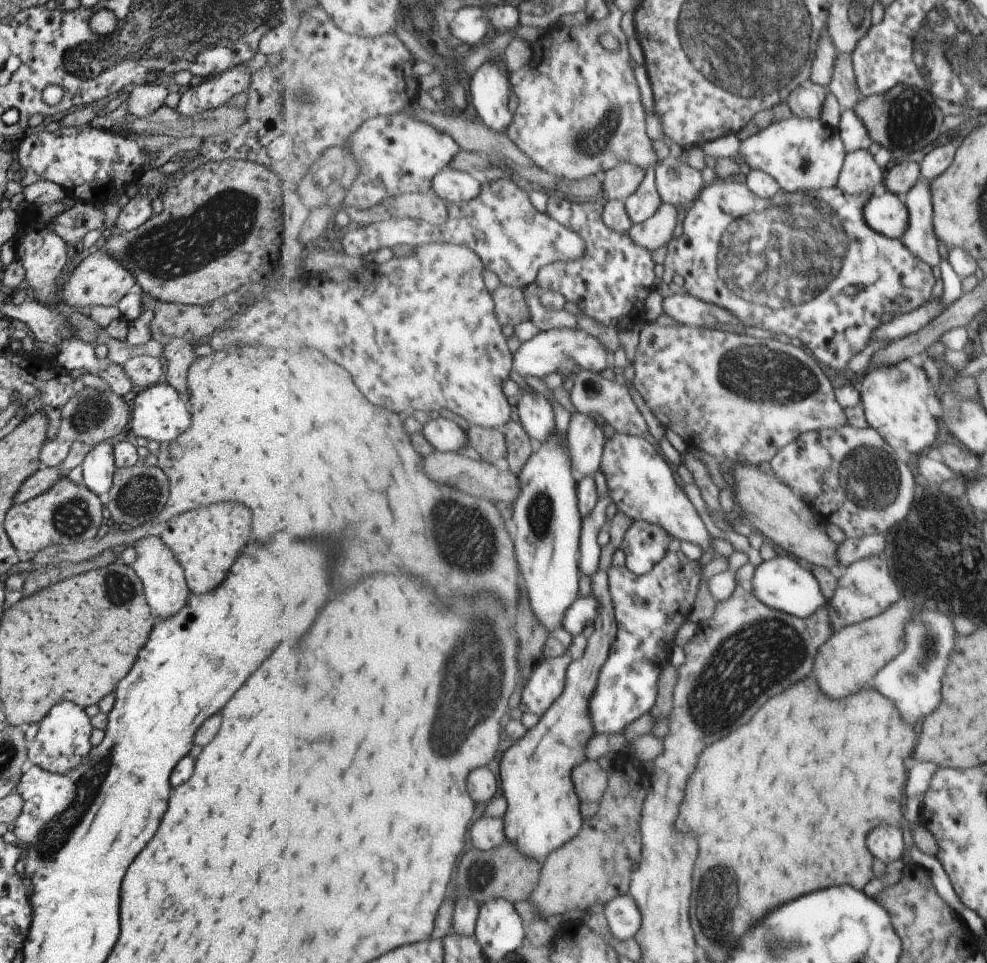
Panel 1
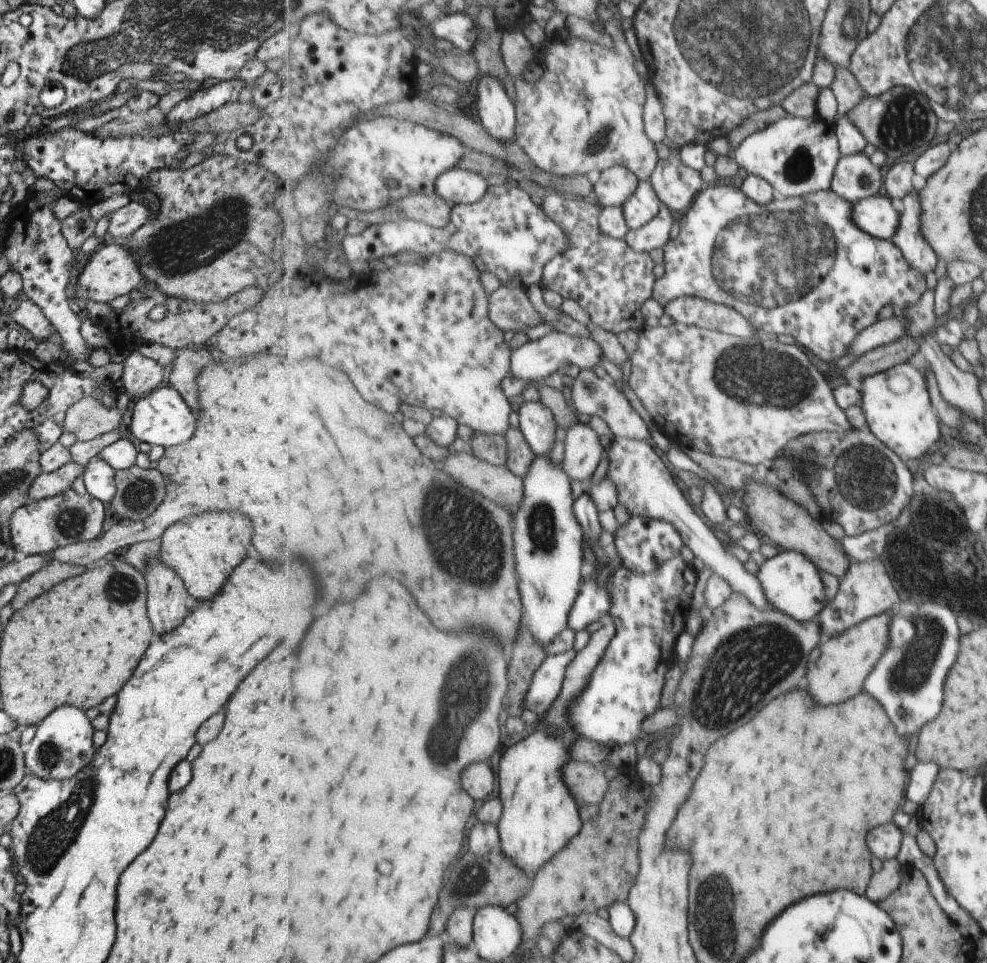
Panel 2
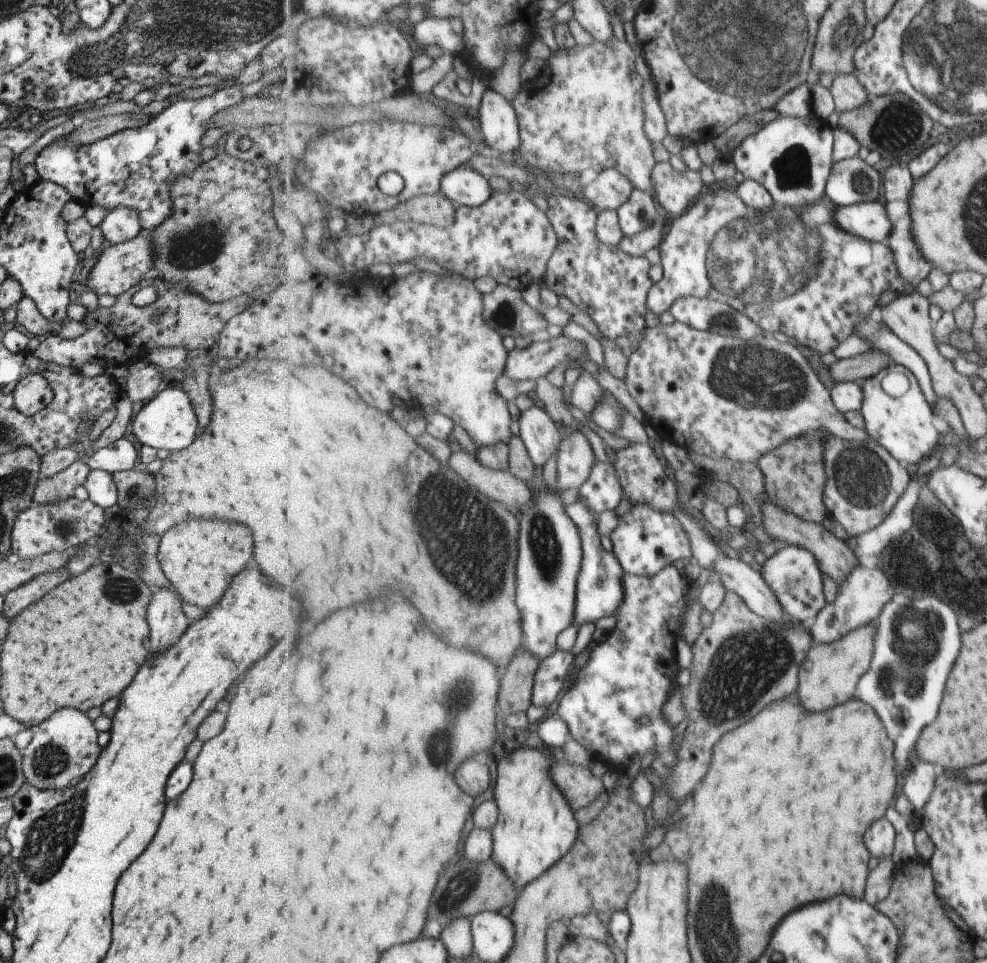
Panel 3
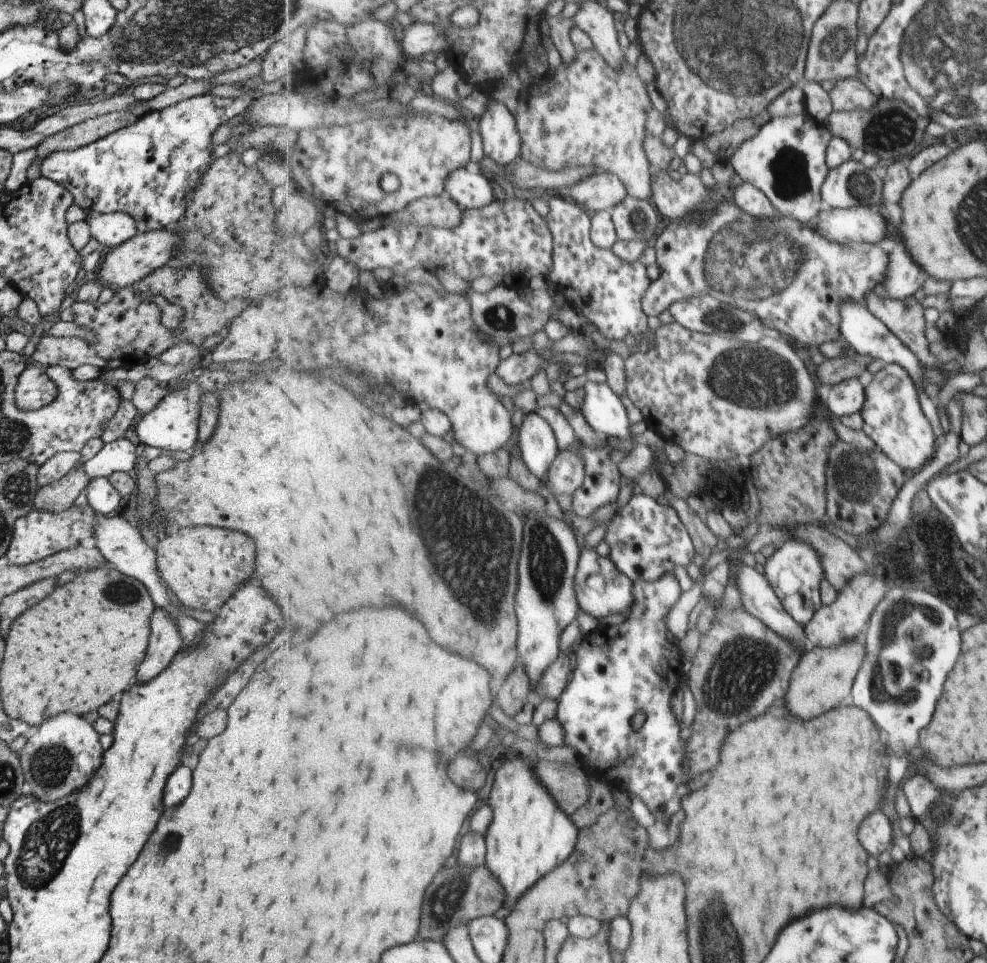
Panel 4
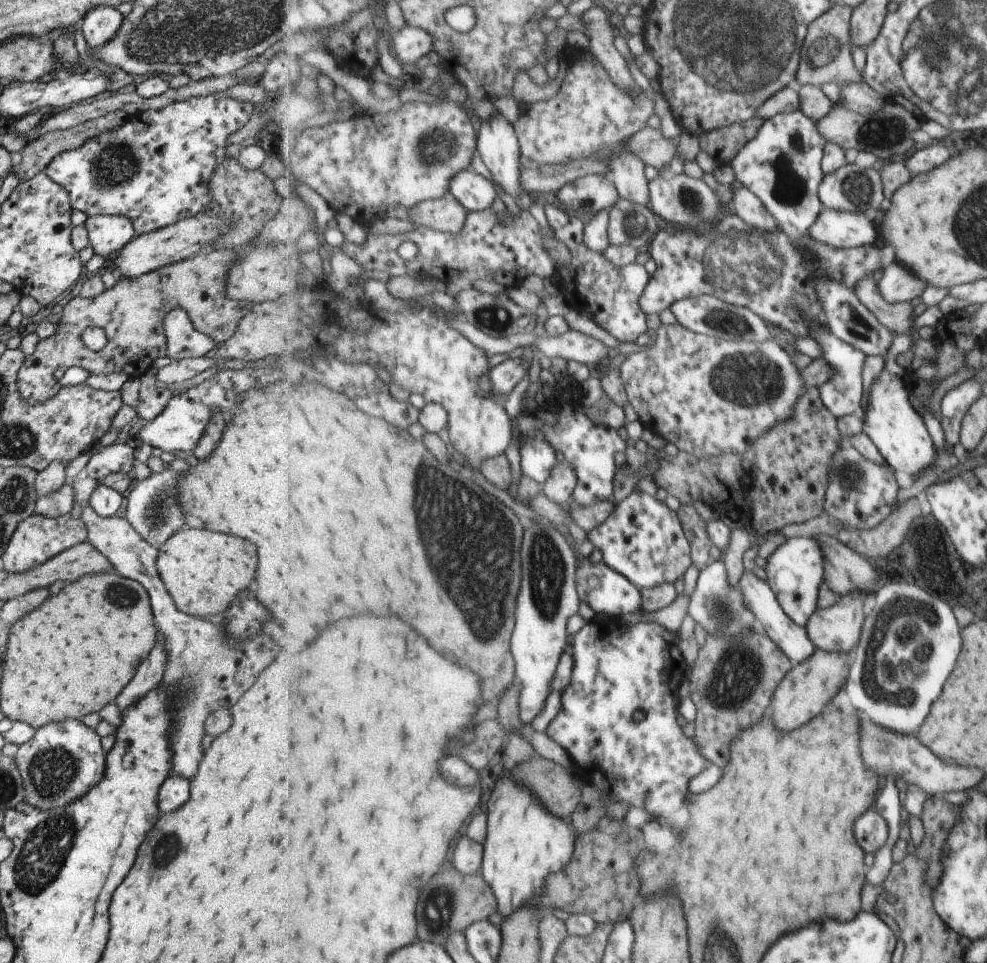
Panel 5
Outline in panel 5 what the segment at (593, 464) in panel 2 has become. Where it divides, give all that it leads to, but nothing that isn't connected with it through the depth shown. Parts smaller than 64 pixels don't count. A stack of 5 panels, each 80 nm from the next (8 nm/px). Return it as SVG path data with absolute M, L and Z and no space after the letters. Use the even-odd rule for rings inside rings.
M562 458L553 467L551 476L544 482L544 493L556 503L565 504L578 485L578 474L569 460Z

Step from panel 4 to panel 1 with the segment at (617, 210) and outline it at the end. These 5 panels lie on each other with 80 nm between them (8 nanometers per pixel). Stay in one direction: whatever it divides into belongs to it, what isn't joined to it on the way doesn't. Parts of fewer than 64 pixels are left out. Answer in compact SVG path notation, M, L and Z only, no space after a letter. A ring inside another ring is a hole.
M653 166L649 168L649 174L637 192L625 200L627 212L635 225L649 220L663 203L657 188L655 169Z

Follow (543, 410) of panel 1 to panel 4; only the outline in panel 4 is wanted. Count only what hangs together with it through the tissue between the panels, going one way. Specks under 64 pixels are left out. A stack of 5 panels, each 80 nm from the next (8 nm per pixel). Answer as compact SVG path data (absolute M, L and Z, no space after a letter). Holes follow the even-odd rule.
M534 410L523 416L519 428L520 451L526 465L539 477L549 474L550 466L559 454L557 436L551 424Z

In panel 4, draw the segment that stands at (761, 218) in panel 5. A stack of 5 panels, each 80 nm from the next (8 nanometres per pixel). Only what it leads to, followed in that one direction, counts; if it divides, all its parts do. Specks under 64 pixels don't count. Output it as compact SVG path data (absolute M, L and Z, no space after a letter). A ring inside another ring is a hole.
M744 181L737 186L733 198L745 214L763 218L777 217L775 205L769 200L767 194L751 182Z

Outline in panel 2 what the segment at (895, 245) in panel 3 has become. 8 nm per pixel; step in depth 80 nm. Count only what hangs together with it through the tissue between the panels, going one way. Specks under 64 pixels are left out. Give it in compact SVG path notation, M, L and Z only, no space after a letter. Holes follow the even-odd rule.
M911 191L902 198L904 209L898 233L892 241L903 251L905 258L925 274L937 268L938 257L934 246L926 239L922 229L924 206L920 191Z

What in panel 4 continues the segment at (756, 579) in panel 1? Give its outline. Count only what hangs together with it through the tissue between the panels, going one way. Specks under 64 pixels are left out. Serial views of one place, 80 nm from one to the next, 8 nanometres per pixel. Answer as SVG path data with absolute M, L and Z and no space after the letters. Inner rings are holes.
M791 538L781 548L776 548L764 568L765 576L780 596L785 610L805 628L815 613L825 605L822 601L825 574L820 554L809 543Z

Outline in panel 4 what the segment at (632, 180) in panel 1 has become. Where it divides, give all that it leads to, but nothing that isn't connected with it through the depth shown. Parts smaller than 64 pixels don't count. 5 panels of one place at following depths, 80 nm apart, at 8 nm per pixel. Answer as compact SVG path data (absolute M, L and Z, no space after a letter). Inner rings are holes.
M601 171L581 179L565 194L577 201L591 215L612 210L629 195L619 175Z

